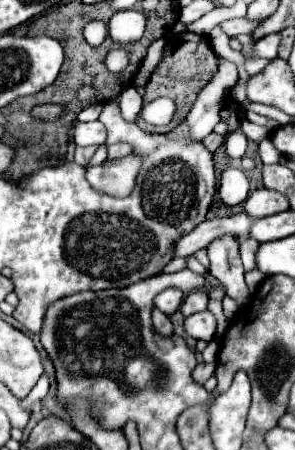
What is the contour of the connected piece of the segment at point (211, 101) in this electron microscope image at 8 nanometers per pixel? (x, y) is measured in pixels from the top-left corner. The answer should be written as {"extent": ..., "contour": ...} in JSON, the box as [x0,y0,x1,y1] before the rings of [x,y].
{"extent":[188,57,238,139],"contour":[[[218,57],[218,71],[208,85],[198,93],[198,99],[194,101],[190,113],[188,113],[188,125],[192,139],[204,139],[214,131],[214,127],[222,121],[220,109],[224,97],[234,89],[238,81],[238,69],[234,63]]]}

